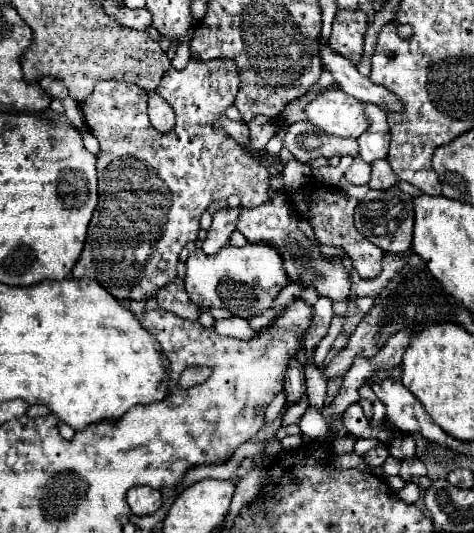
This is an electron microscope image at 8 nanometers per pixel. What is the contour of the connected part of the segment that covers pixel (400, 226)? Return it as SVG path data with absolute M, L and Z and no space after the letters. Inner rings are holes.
M390 187L386 191L368 191L368 195L358 203L354 213L354 223L358 233L384 249L386 253L402 255L412 247L412 231L414 231L414 197L408 193Z

